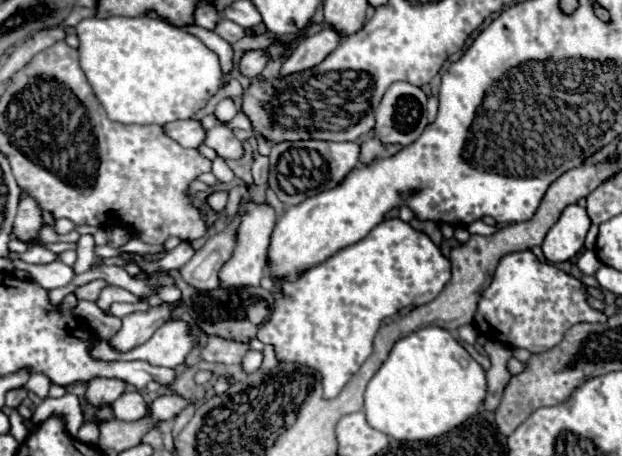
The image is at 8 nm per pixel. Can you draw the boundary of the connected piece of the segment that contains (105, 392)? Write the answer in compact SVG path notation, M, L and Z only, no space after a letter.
M96 377L88 381L88 389L84 399L98 407L98 405L112 405L122 393L124 393L124 383L118 379L106 379L106 377Z

